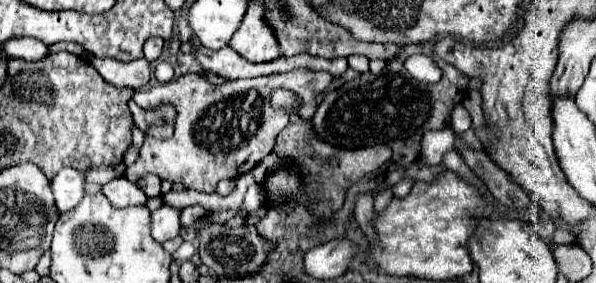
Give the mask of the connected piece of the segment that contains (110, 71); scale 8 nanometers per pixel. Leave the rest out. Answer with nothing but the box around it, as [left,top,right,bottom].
[93,59,151,89]

